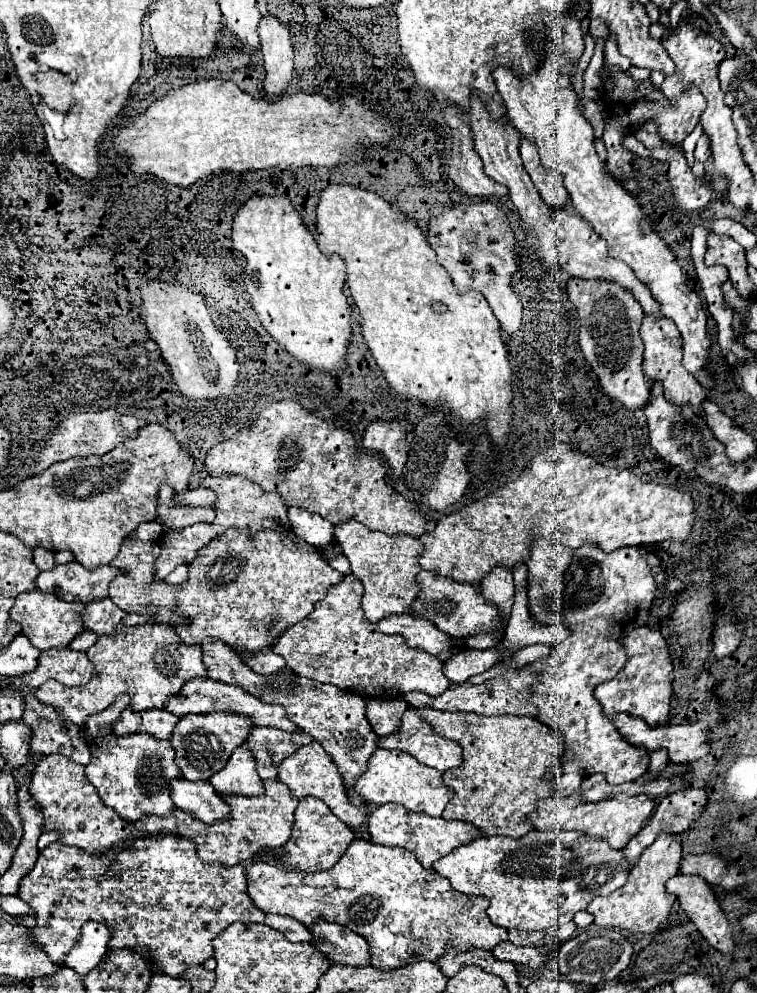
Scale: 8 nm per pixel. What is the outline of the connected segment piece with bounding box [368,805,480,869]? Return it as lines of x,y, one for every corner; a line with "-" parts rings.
380,805
380,807
376,807
370,813
368,833
370,833
372,841
378,845
396,845
396,847
404,847
404,849
412,851
426,869
430,869
436,859
448,855
456,847
470,843
472,839
480,837
478,829
470,827
468,823
446,821
442,817
430,817
426,813
414,813
402,805

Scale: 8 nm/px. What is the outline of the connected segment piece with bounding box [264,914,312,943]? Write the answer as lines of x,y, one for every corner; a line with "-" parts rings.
267,914
264,923
280,931
289,941
294,943
309,942
312,940
312,935
309,930
291,917
278,914

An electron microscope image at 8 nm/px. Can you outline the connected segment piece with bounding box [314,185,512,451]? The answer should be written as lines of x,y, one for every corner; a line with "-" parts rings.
328,185
322,193
320,193
320,199
318,199
318,207
316,207
316,243
318,247
324,251
324,253
338,253
344,257
346,261
346,267
348,267
348,275
346,275
346,283
350,287
350,293
352,293
352,299
360,311
360,325
362,325
362,335
364,335
364,341
368,343
378,367
382,369
388,385
400,395
400,397
416,397
420,399
422,403
448,403
448,409
462,421
464,427
472,429
472,423
478,421
478,419
484,419
486,421
486,429
490,431
490,437
496,445
498,451
504,449
504,443
506,443
506,433
512,431
510,427
510,399
512,399
512,387
510,387
510,363
508,363
508,353
506,353
506,345
502,341
502,335
500,335
500,323
498,319
494,317
494,313
490,311
490,305
486,303
484,295
480,291
466,291
466,293
460,293
456,289
456,285
452,283
448,271
436,263
436,255
432,251
432,247
428,245
428,239
424,235
424,231
418,227
416,221
408,219
404,213
396,211
390,207
388,201
384,201
380,195
376,193
364,193
364,189
360,187
354,187
354,185

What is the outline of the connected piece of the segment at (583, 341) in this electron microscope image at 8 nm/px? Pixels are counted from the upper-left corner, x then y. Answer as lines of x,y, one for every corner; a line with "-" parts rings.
570,277
568,297
584,323
580,329
580,349
586,361
594,367
604,393
618,399
628,409
644,407
650,399
650,385
642,373
644,347
638,333
644,311
634,295
614,281

